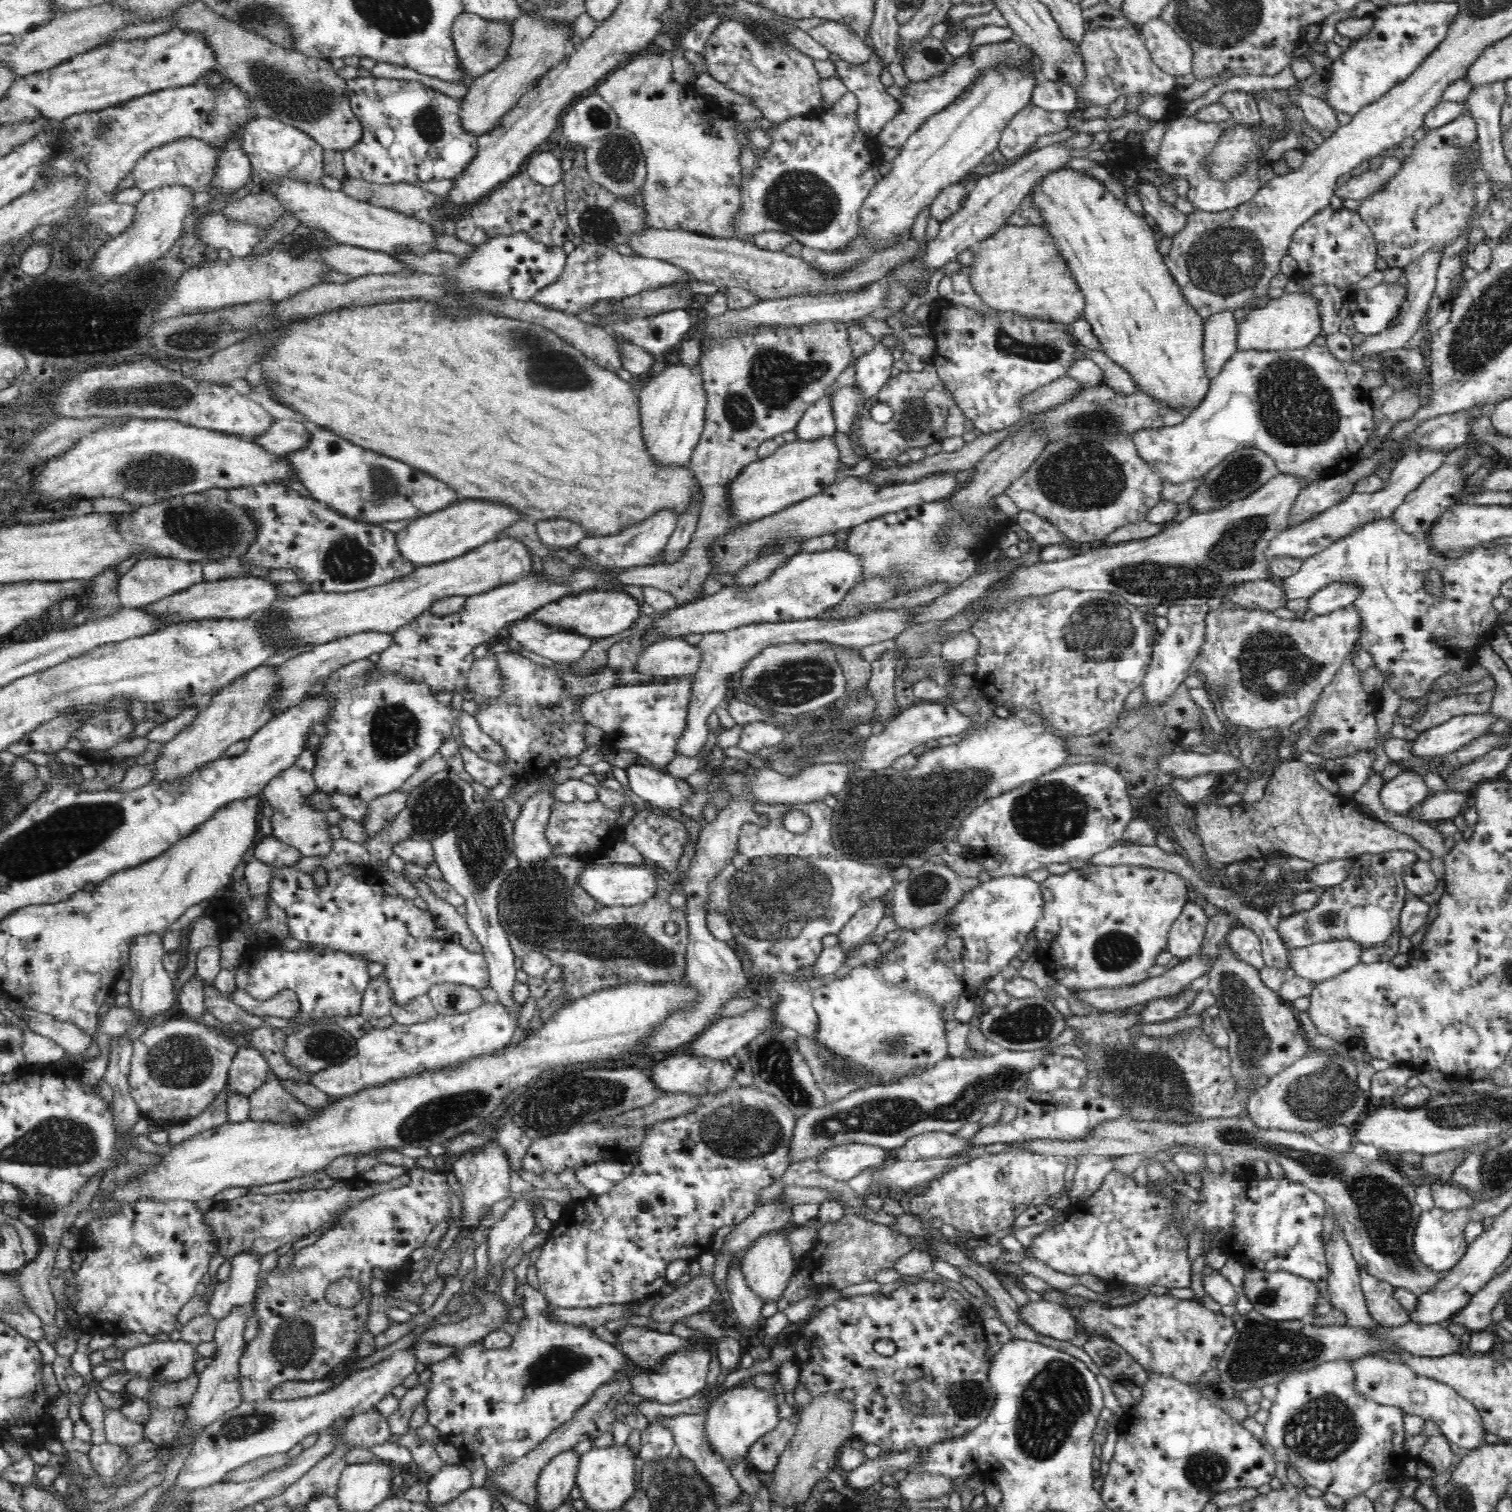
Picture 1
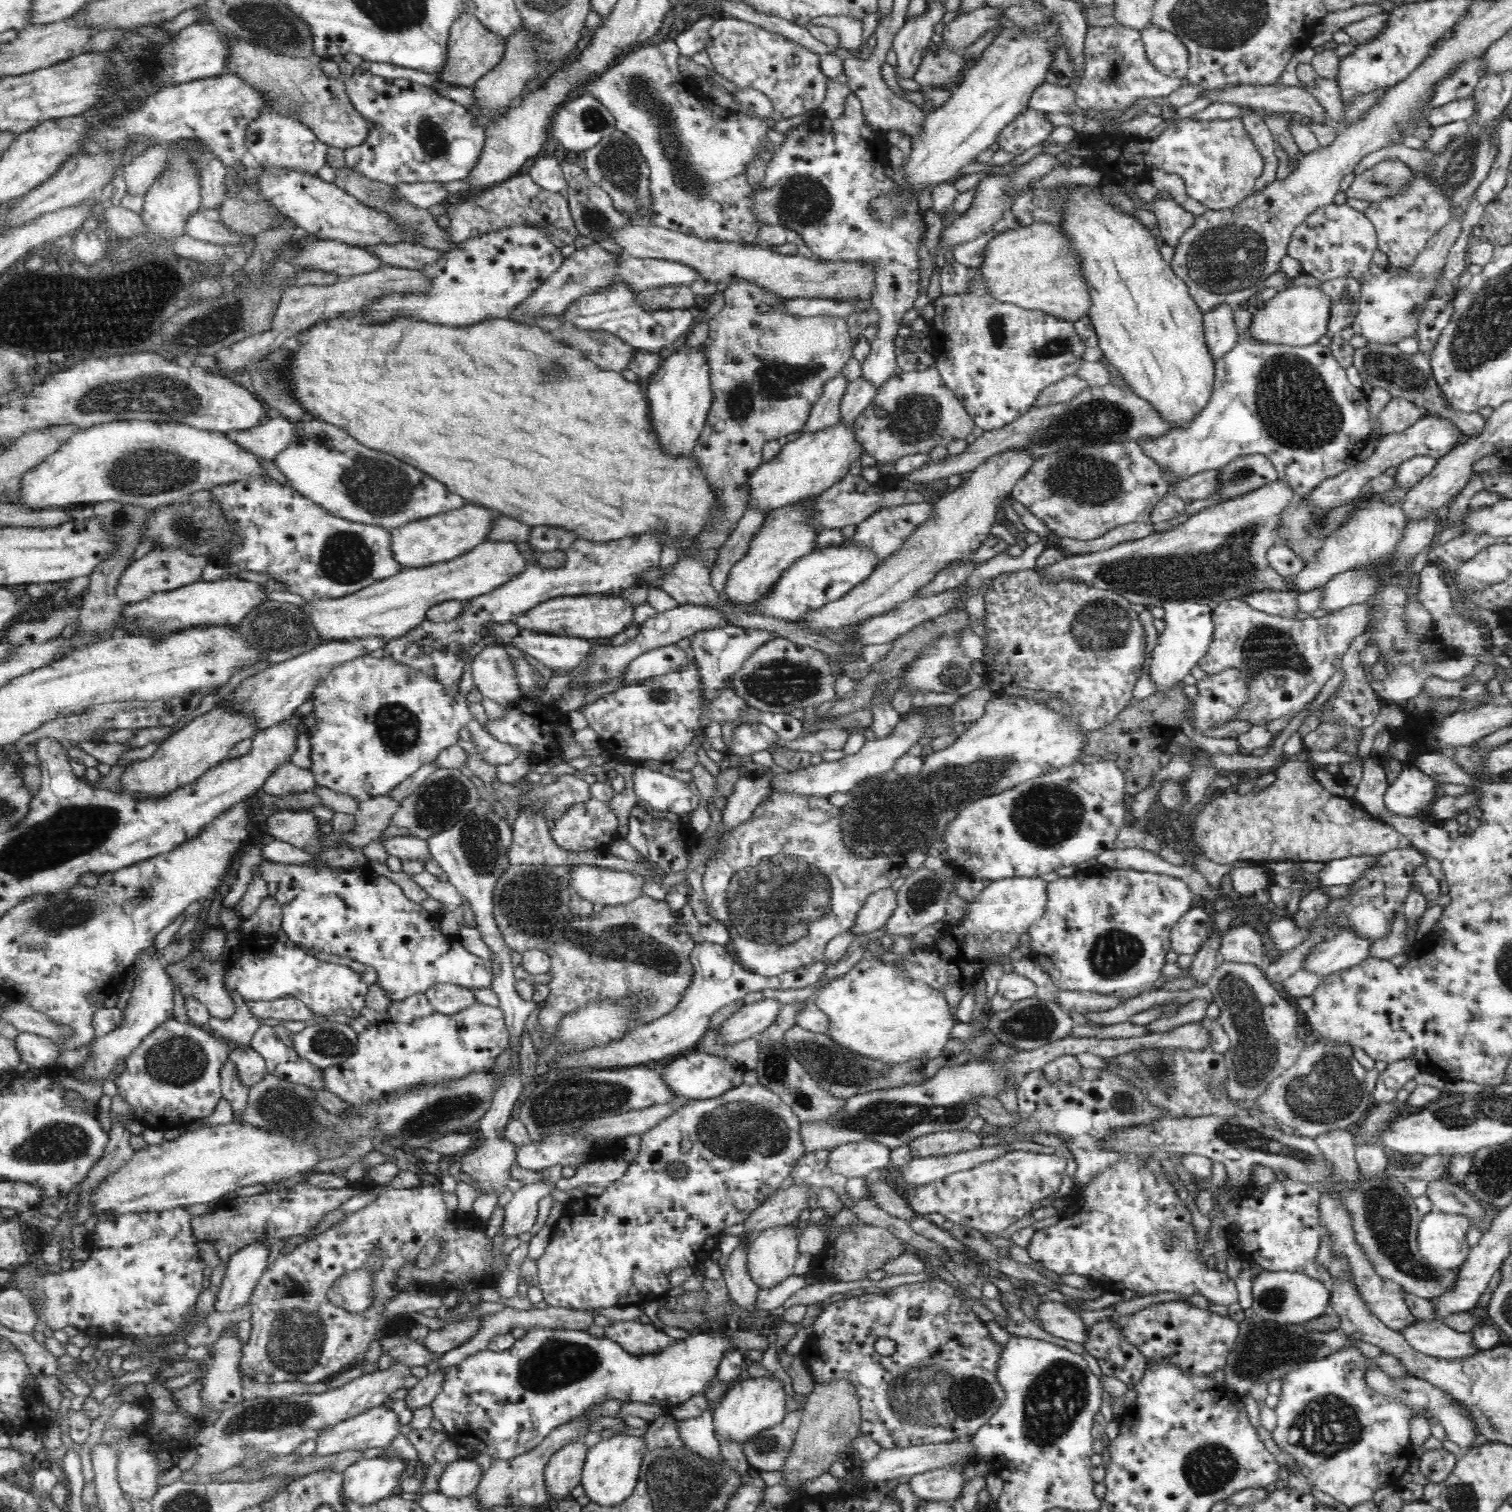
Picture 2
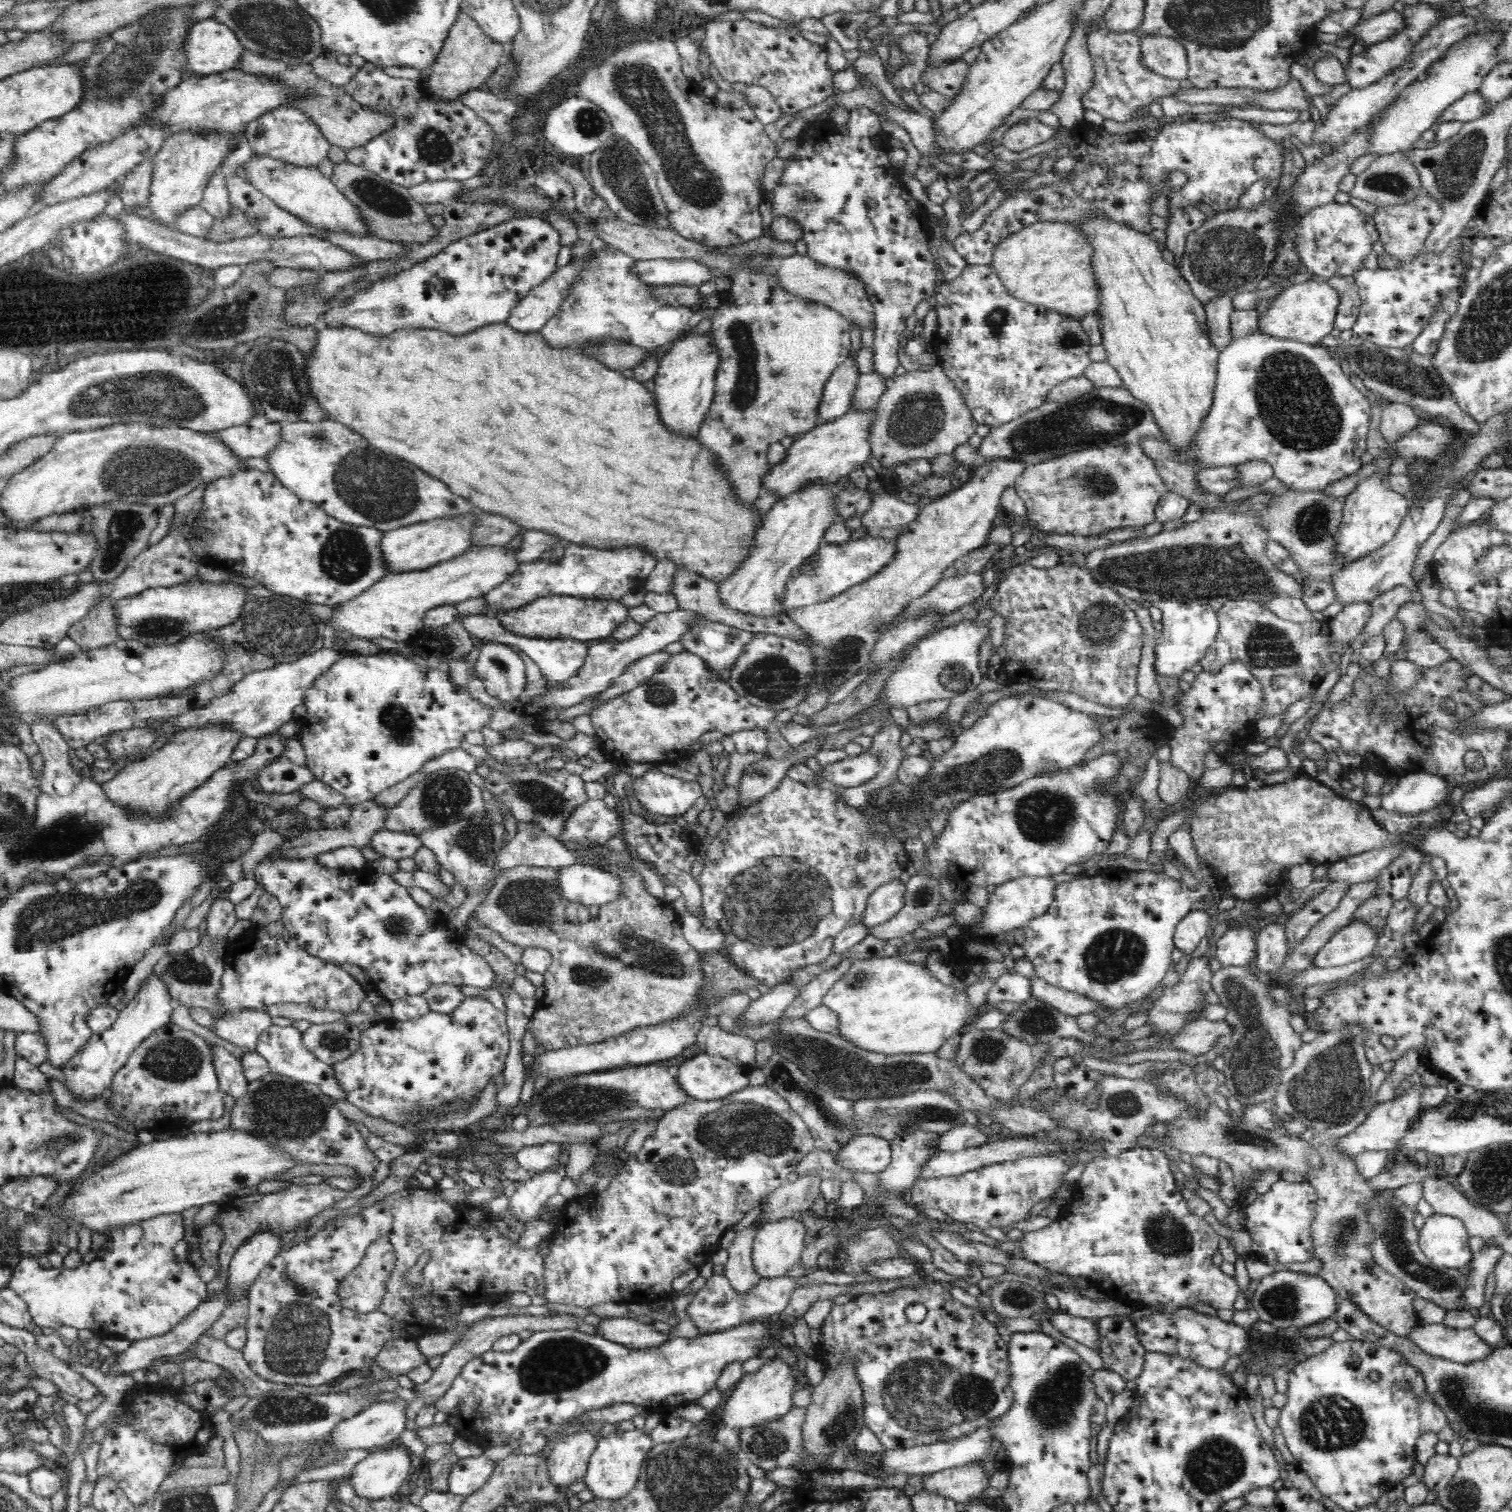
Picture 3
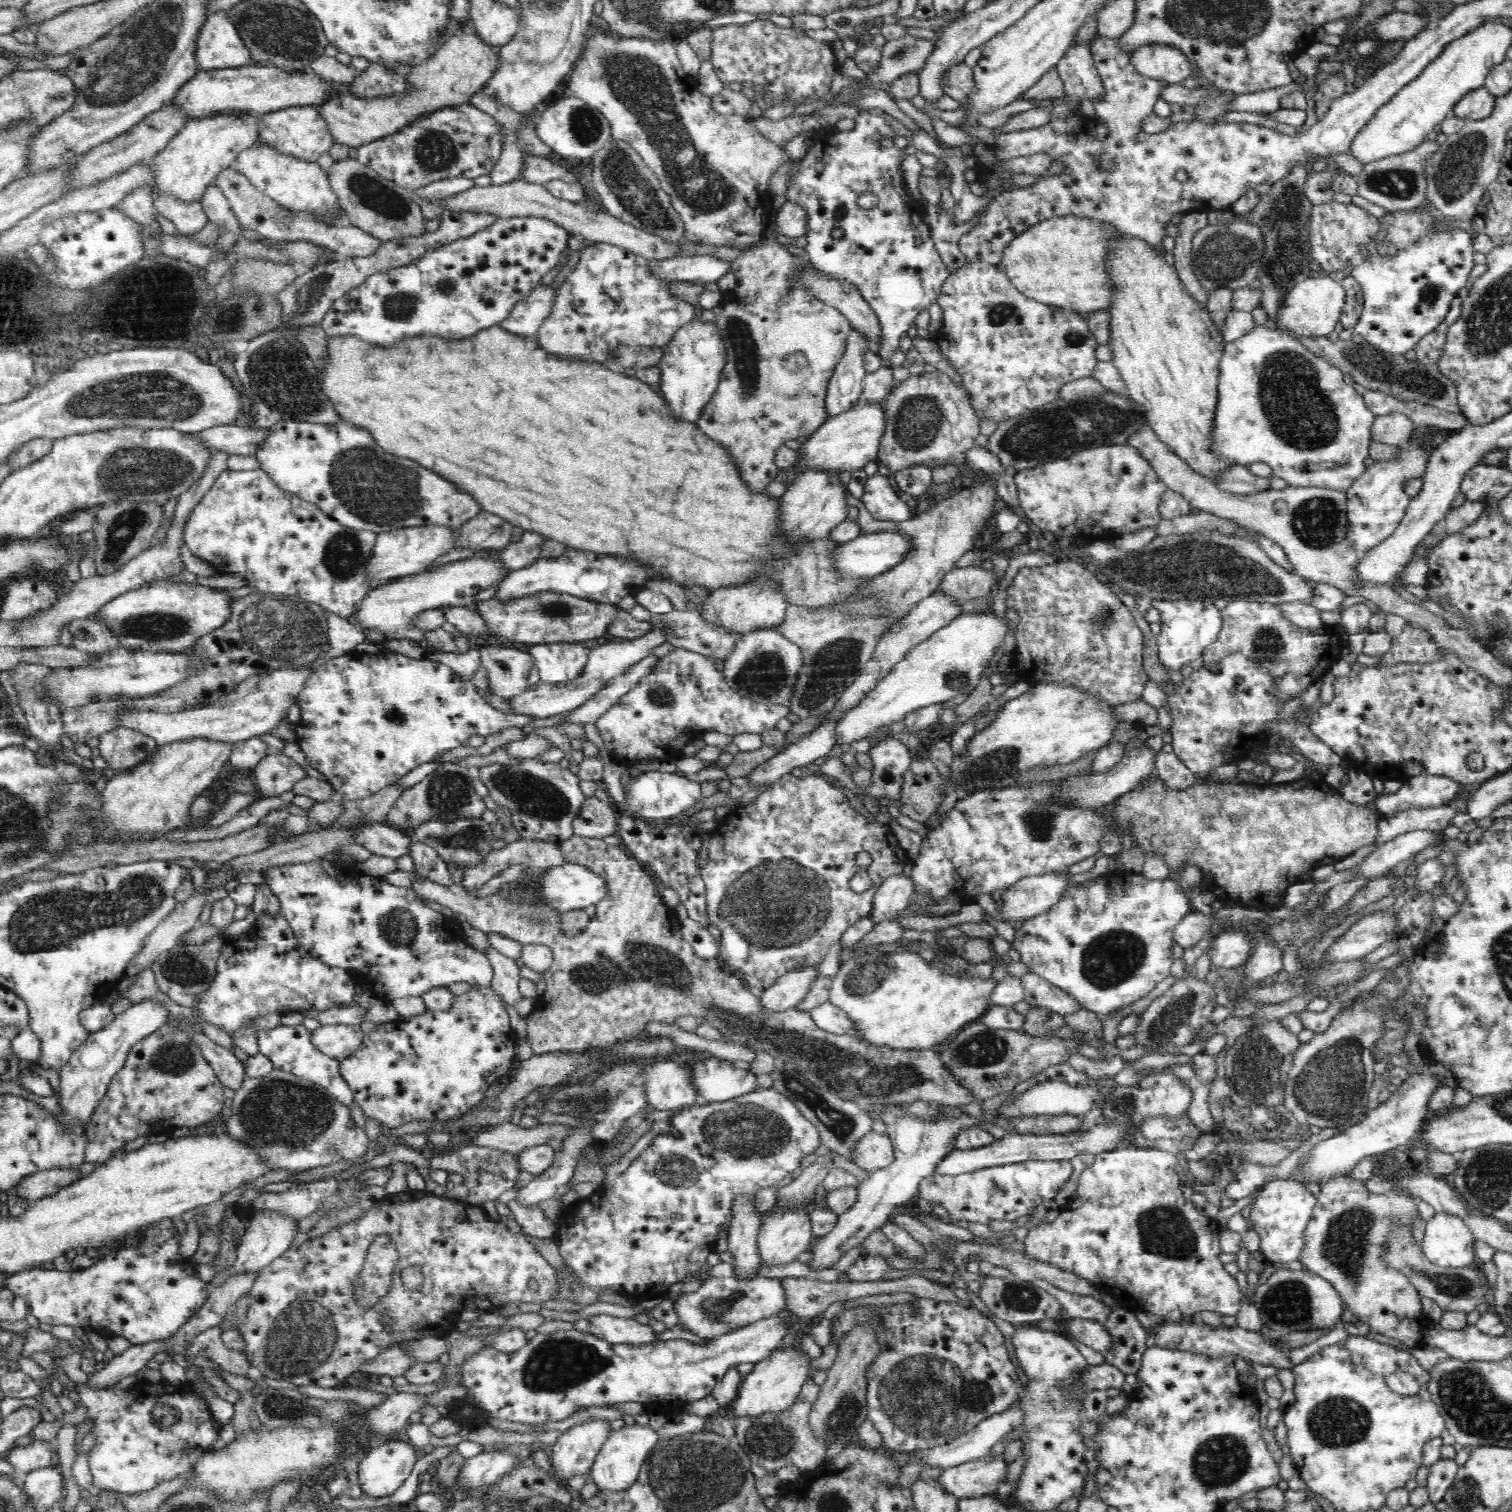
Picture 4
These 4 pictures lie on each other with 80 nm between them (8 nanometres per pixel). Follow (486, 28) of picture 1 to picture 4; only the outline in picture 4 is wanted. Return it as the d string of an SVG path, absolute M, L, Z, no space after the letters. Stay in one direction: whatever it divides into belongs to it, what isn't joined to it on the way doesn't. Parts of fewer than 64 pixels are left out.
M471 22L462 26L436 48L428 60L412 65L405 77L405 91L383 97L356 97L350 94L336 94L318 109L326 117L328 127L334 135L334 142L351 147L370 144L386 138L410 126L414 122L442 108L470 103L472 96L496 70L497 50L485 46L473 30Z

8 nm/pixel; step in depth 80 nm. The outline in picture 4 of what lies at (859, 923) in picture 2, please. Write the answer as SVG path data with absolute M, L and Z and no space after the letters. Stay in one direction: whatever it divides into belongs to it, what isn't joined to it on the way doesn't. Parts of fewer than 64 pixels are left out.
M898 873L884 879L875 897L875 908L870 914L876 923L894 919L900 911L909 908L915 894L914 879Z

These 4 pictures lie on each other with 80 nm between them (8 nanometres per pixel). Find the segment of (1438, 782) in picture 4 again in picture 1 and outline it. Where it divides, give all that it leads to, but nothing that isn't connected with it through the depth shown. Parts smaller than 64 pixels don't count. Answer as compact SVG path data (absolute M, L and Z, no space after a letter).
M1414 771L1401 772L1380 790L1384 807L1399 815L1408 815L1431 795L1424 773Z

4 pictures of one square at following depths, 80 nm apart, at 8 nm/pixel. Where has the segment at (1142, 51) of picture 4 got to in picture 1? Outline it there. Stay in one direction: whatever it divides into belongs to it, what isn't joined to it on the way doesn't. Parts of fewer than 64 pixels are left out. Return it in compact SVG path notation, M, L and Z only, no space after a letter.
M1159 18L1148 20L1140 28L1146 48L1164 73L1187 81L1192 72L1192 49L1167 24Z

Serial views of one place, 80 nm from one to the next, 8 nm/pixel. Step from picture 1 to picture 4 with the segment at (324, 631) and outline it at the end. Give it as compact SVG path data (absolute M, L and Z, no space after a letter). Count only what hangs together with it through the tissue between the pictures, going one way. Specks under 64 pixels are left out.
M498 555L488 559L467 559L446 564L434 572L422 572L404 576L392 584L368 590L363 602L358 606L358 623L364 627L380 629L389 639L411 639L423 642L424 634L411 626L410 619L424 609L434 609L444 605L468 607L474 596L482 589L492 586L505 578Z

